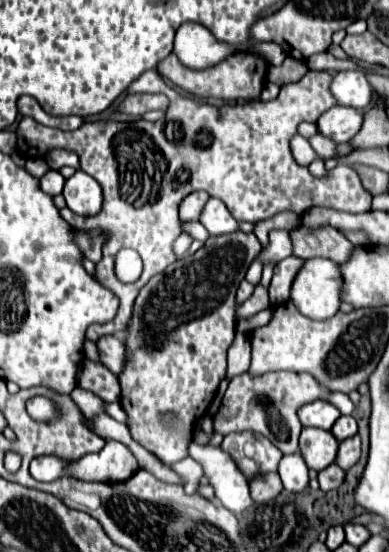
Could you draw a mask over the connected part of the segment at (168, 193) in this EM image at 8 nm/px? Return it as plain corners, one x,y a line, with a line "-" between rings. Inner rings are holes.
156,70
144,72
136,82
140,82
140,92
160,92
168,96
170,104
166,110
164,120
156,122
84,122
78,130
64,132
58,128
48,128
42,124
36,124
32,118
22,118
18,124
18,154
24,158
36,158
38,154
44,156
52,148
66,148
74,150
80,156
80,170
90,174
104,190
104,204
102,210
94,216
78,216
68,207
60,210
60,216
78,230
90,230
90,228
102,228
108,230
110,240
104,244
104,256
96,264
96,282
100,282
104,288
114,292
120,298
120,308
114,316
114,320
106,324
92,324
86,330
86,338
96,342
96,338
104,334
114,334
118,330
126,330
134,300
140,292
140,288
154,276
160,274
166,266
170,266
176,256
172,252
174,240
180,236
180,220
178,220
178,206
184,196
188,196
194,190
206,190
210,196
220,198
230,214
236,220
246,222
260,222
266,220
278,212
294,210
296,214
304,214
312,206
330,206
336,210
345,212
368,212
372,196
364,190
358,174
350,166
339,165
328,172
324,178
312,178
304,166
298,166
290,152
290,138
296,134
296,126
300,122
316,122
322,112
336,106
336,100
330,96
328,90
320,90
320,86
314,86
314,78
308,78
308,74
296,82
280,88
280,94
270,100
252,100
244,104
226,104
226,106
210,106
204,102
196,102
192,98
180,96
176,90
172,90
162,76
-
120,248
134,248
144,262
144,272
140,280
134,284
122,284
114,276
114,256

